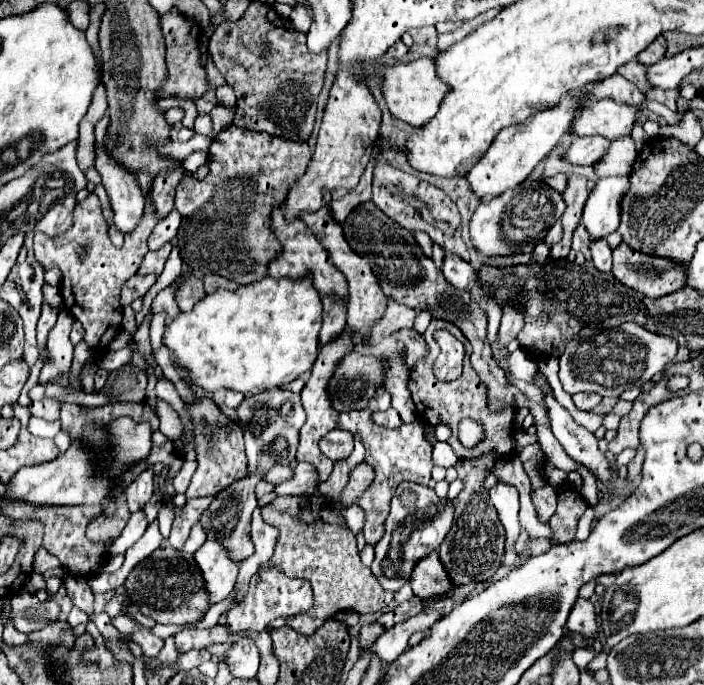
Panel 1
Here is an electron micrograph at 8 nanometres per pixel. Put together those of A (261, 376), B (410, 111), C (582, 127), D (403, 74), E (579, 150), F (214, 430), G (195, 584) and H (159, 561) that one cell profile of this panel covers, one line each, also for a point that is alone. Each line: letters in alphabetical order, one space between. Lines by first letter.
A
B D
C
E
F
G H

